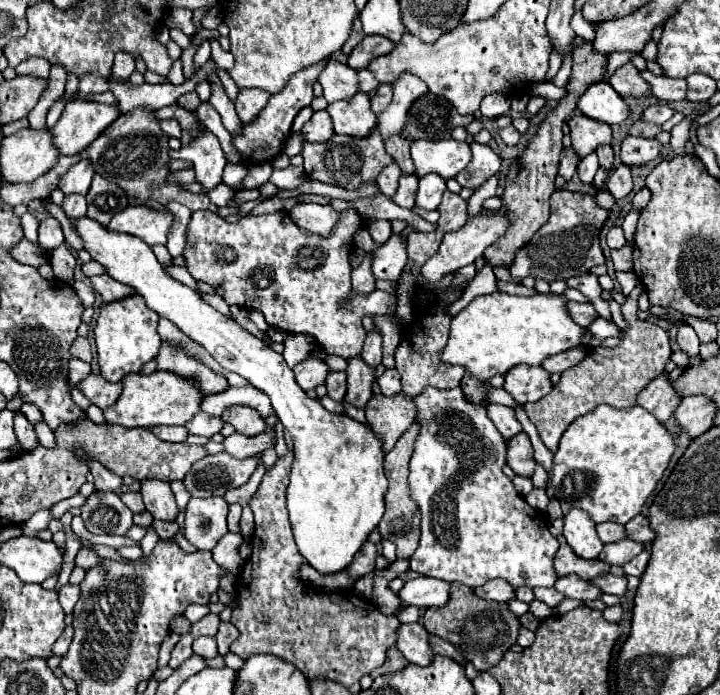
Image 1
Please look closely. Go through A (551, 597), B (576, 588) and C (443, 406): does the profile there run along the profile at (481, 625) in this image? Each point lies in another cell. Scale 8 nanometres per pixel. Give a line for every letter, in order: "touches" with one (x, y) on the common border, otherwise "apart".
A: apart
B: apart
C: touches (463, 584)

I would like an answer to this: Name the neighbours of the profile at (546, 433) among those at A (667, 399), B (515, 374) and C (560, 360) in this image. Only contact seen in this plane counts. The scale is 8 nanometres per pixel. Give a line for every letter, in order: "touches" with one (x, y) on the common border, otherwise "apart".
A: touches (647, 385)
B: touches (540, 398)
C: touches (575, 364)

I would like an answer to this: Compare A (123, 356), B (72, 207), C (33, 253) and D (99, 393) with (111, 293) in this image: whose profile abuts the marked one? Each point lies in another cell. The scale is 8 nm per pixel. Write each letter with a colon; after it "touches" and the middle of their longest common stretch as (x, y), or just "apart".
A: touches (119, 298)
B: apart
C: apart
D: apart

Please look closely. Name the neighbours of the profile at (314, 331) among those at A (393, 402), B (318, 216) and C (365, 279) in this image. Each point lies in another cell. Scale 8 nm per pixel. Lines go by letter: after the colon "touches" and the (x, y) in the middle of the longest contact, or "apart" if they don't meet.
A: apart
B: touches (310, 230)
C: touches (352, 286)

